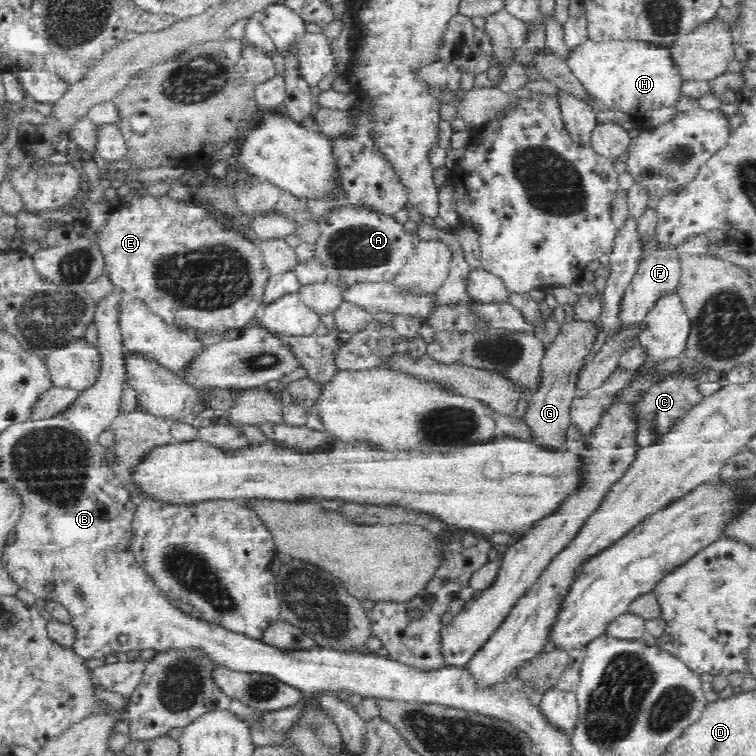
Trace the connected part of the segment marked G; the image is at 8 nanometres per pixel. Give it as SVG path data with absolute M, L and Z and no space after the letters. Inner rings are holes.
M594 322L564 323L557 338L548 347L541 360L541 373L536 390L531 393L531 399L524 416L526 423L532 429L532 441L552 449L564 451L566 430L571 423L570 408L573 400L581 394L578 388L578 376L585 366L587 354L598 335Z

